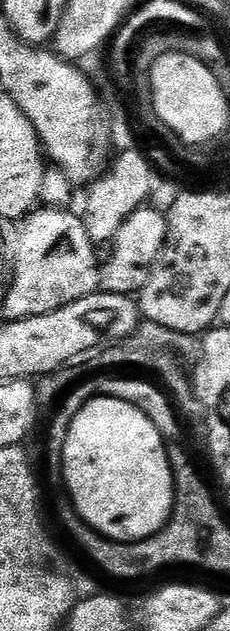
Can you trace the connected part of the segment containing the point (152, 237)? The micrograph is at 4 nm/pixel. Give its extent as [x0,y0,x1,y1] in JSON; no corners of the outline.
[100,204,168,295]

